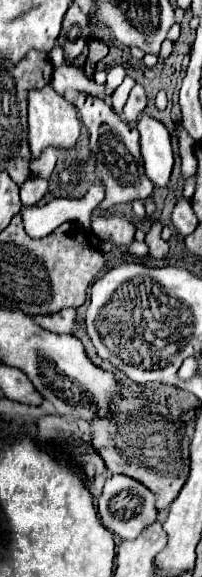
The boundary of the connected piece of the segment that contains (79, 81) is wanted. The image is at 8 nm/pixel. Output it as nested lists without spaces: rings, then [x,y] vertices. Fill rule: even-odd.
[[[72,66],[54,68],[50,84],[61,95],[64,95],[67,90],[75,89],[93,96],[100,95],[104,100],[110,101],[111,99],[104,94],[105,84],[96,84],[93,80],[89,80],[83,71]]]

